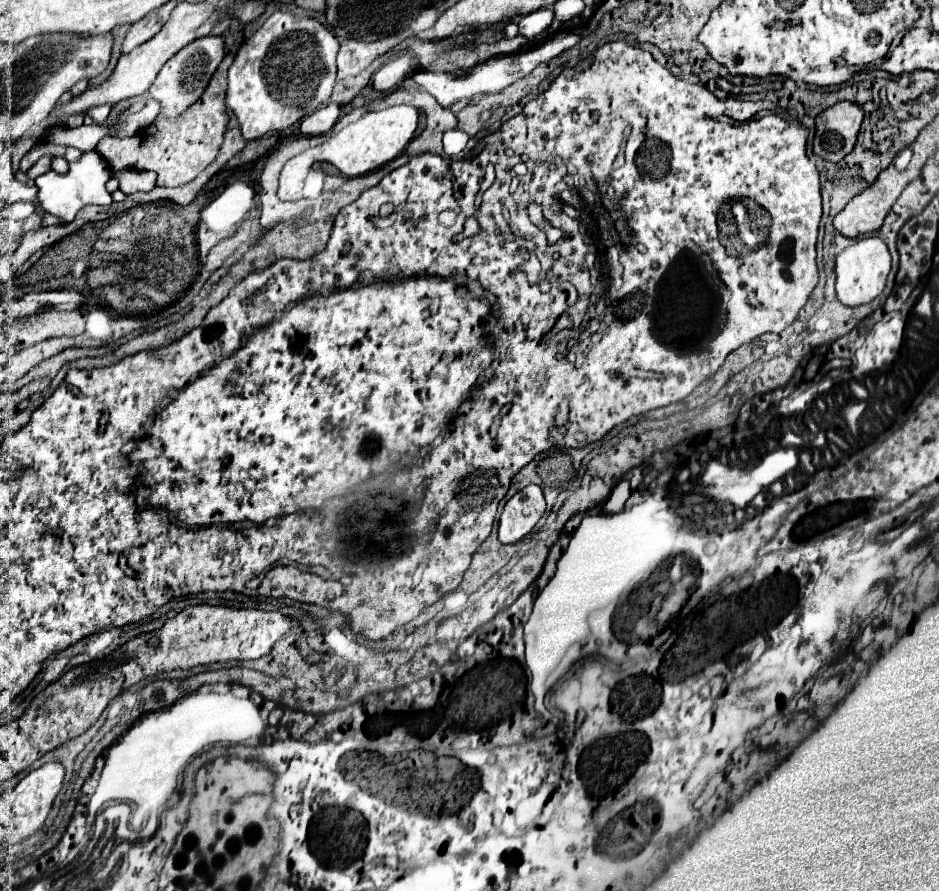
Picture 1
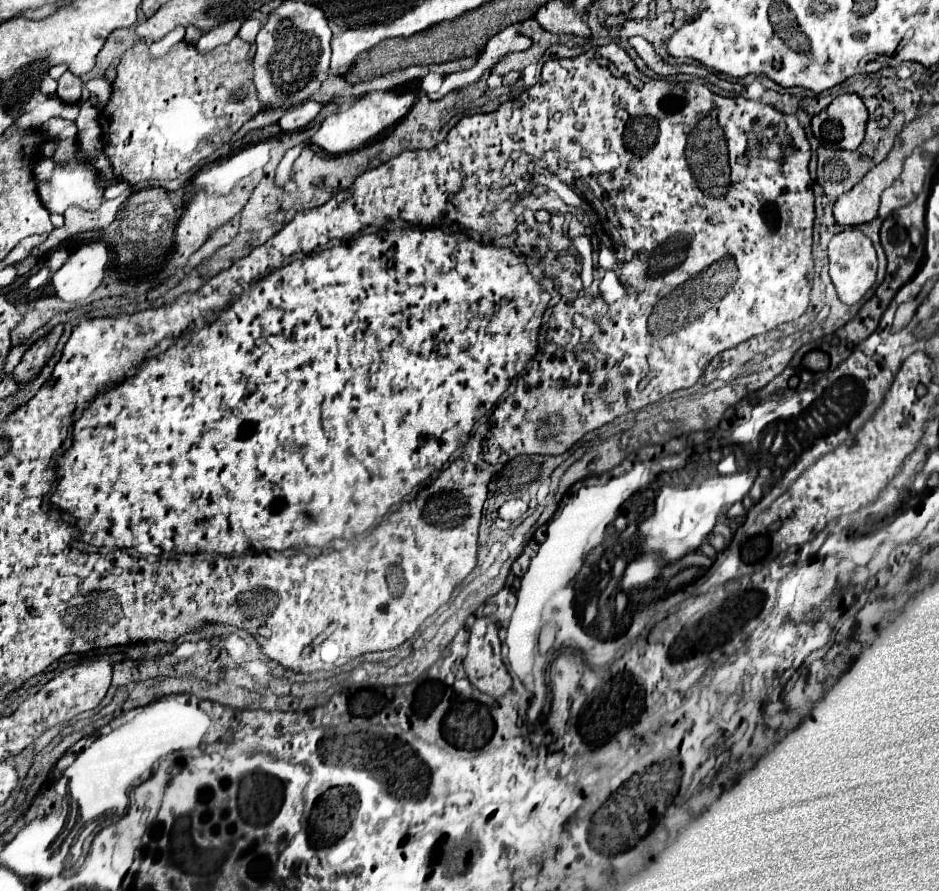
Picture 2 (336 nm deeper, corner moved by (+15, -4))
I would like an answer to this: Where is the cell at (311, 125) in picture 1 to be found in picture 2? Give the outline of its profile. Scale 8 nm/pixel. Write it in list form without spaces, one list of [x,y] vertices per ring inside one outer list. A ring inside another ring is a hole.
[[[305,101],[305,105],[301,105],[295,111],[287,111],[281,119],[279,125],[283,131],[297,131],[303,129],[307,123],[311,123],[315,119],[315,115],[321,111],[321,103],[317,101]]]

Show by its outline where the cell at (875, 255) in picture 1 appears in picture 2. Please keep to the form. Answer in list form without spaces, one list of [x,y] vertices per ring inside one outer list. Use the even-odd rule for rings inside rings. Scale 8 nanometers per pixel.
[[[845,229],[839,235],[833,235],[829,241],[829,277],[837,289],[839,299],[845,305],[855,305],[875,283],[877,275],[877,255],[871,239],[857,229]]]

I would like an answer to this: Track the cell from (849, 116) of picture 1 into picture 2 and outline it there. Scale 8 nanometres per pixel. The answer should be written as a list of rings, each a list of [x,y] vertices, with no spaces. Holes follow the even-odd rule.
[[[839,95],[827,109],[811,119],[813,135],[823,147],[855,151],[865,135],[867,109],[863,101],[851,95]]]

